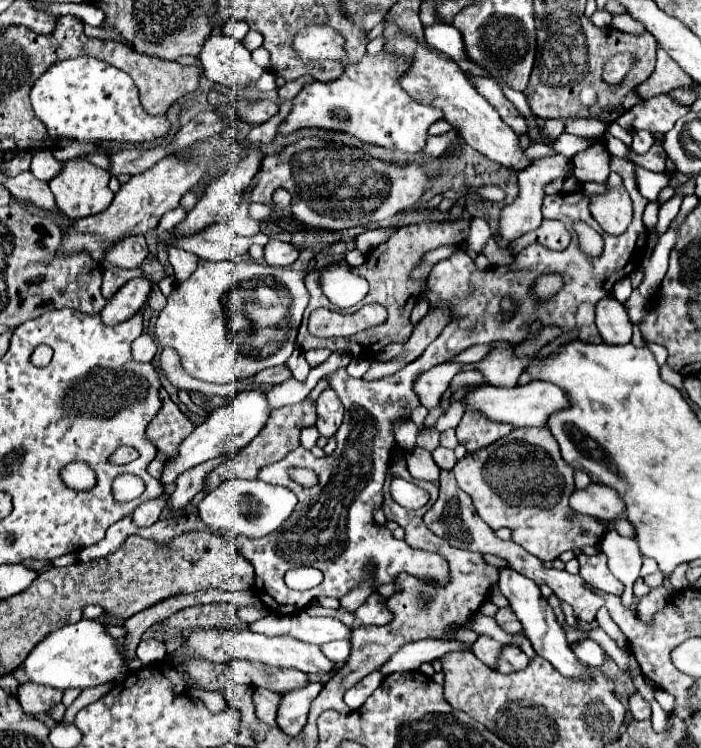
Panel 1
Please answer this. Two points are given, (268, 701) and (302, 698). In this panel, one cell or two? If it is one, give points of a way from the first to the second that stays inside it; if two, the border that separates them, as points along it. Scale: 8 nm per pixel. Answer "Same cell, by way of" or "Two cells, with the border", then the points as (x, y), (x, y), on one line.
Two cells, with the border (277, 725), (277, 711), (282, 699), (282, 695)

